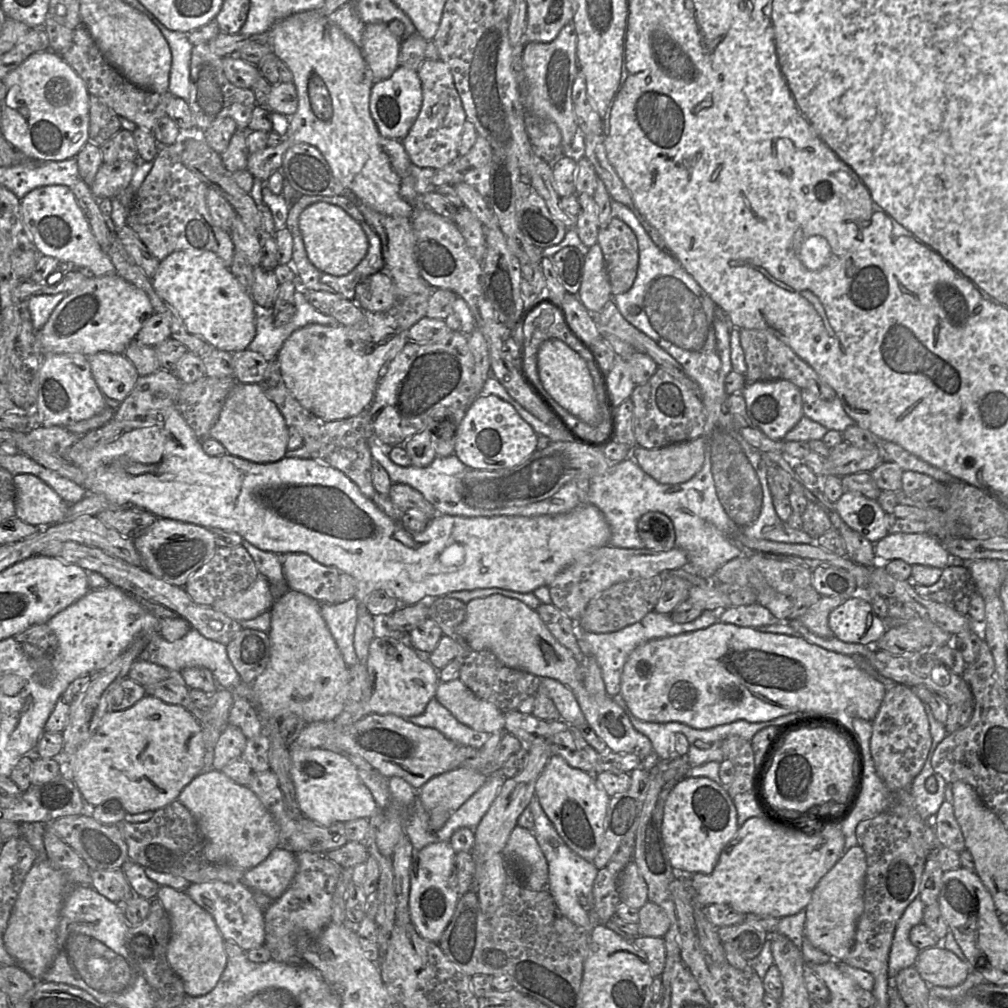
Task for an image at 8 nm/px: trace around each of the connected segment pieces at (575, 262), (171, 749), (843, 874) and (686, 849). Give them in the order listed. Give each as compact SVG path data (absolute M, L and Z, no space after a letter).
M574 246L560 249L551 258L567 293L577 295L582 283L585 256Z
M146 694L125 710L106 712L96 731L69 762L69 776L89 807L116 799L127 814L156 811L178 799L181 791L203 772L205 751L202 725L190 711Z
M860 846L851 847L825 874L813 890L810 902L805 908L804 937L817 949L828 954L832 960L842 962L849 954L855 940L858 920L864 908L864 886L866 876L866 855Z
M688 776L680 780L668 795L661 834L670 863L677 873L710 874L722 850L737 833L737 811L724 787L705 777Z

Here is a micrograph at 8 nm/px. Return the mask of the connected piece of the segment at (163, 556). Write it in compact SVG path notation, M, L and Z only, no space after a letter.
M158 518L150 530L134 540L142 567L155 577L178 587L185 587L190 576L211 559L217 544L213 532L203 526Z

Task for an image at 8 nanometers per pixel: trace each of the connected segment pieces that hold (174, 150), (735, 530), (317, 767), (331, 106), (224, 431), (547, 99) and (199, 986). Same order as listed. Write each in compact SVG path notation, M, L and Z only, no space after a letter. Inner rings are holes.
M198 127L181 130L181 135L175 143L158 151L151 171L136 191L133 207L127 212L126 224L137 233L145 246L159 261L175 251L211 251L223 261L226 267L230 268L234 257L231 234L217 226L208 212L206 193L209 187L182 163L183 151L196 151L197 155L210 160L215 167L222 167L220 154L207 144L203 136L204 130Z
M612 200L611 211L615 218L623 221L634 232L639 250L638 270L632 287L625 293L613 296L613 301L631 325L654 340L700 386L701 401L706 411L702 435L705 439L705 461L701 470L687 482L661 484L644 472L632 458L627 458L611 465L605 474L591 477L587 491L570 481L553 496L542 501L524 506L480 509L469 506L461 497L462 476L467 469L473 468L467 468L455 454L436 456L430 465L422 468L413 465L402 467L382 452L373 434L369 439L372 459L384 467L392 483L406 484L419 491L438 514L462 517L533 517L565 514L581 505L594 505L600 509L610 526L608 545L618 548L645 548L638 534L637 522L647 512L661 512L673 523L675 547L684 550L687 555L687 563L682 569L703 579L713 578L719 568L743 555L734 545L734 537L739 535L816 546L816 540L804 530L791 528L777 516L767 481L768 467L762 458L762 452L744 439L728 412L726 400L729 395L725 391L725 378L733 371L730 335L734 328L730 317L718 308L667 250L659 248L652 241L630 208ZM634 305L640 308L637 315L629 312L629 308Z
M296 744L290 749L296 798L306 817L329 826L337 821L346 823L359 818L370 819L381 810L348 756L328 749L301 748Z
M294 13L278 20L268 31L269 44L277 57L285 62L293 74L298 94L297 111L289 117L289 129L281 144L251 153L247 169L254 178L267 182L270 175L280 170L286 151L297 143L316 147L329 164L335 178L350 189L364 204L386 215L411 218L419 206L420 195L414 188L411 162L401 141L386 138L379 132L370 113L370 94L374 85L373 73L362 50L336 24L326 17L311 13Z
M237 383L227 395L209 437L219 441L226 453L233 456L254 463L273 463L285 457L288 426L276 404L268 398L259 384Z
M573 23L565 25L551 42L525 44L521 57L527 82L525 108L533 115L554 122L561 133L562 153L578 133L578 124L572 102L572 87L579 72L577 35Z
M163 885L159 887L156 897L170 920L171 932L167 947L169 965L183 981L188 996L203 996L209 993L219 981L228 961L225 940L215 920L195 903L186 891Z

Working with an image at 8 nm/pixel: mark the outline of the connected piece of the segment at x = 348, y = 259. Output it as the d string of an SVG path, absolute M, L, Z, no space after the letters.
M327 202L309 205L299 217L299 228L307 256L321 272L347 275L367 254L369 242L361 225L337 205Z

